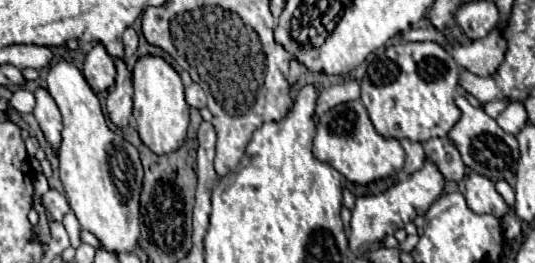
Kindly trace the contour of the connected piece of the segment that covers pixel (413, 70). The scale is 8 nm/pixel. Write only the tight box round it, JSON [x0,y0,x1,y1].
[361,42,461,142]

